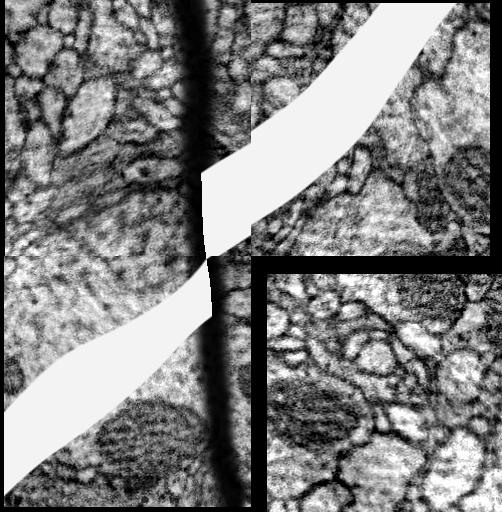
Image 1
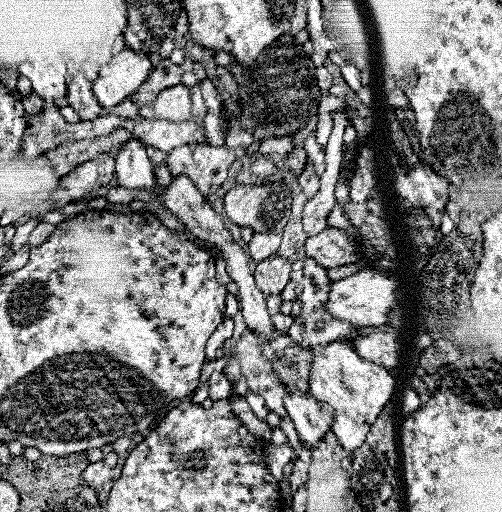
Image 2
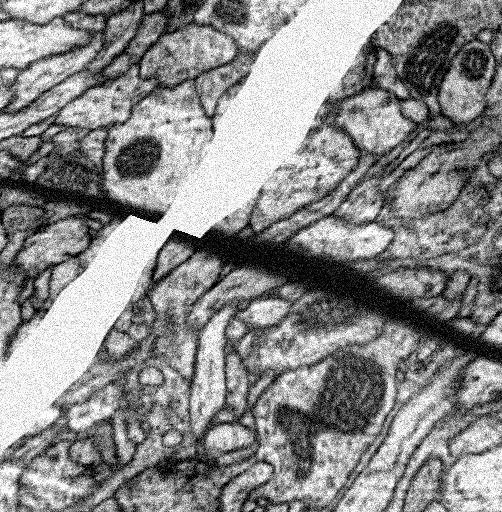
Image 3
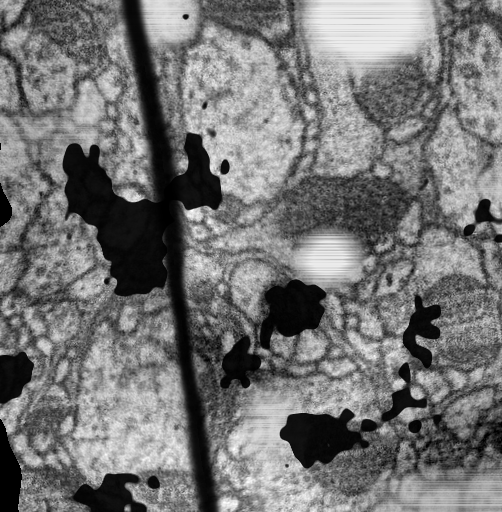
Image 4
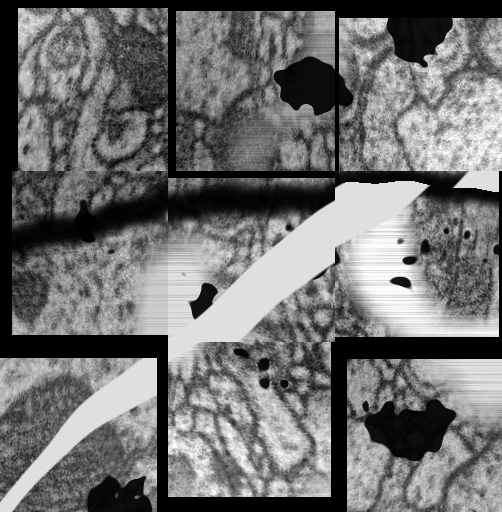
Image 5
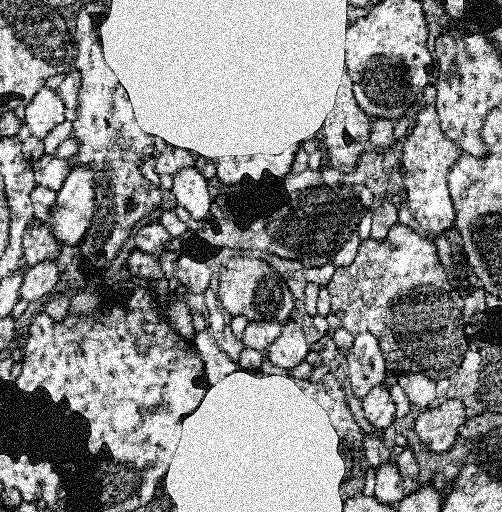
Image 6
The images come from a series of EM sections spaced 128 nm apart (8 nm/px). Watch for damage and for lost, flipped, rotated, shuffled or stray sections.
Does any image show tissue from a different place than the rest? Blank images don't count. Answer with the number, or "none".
3

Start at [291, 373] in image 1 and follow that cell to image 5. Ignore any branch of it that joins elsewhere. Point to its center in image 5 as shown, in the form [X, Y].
[225, 389]

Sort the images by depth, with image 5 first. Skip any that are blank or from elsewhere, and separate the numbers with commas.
5, 2, 1, 6, 4

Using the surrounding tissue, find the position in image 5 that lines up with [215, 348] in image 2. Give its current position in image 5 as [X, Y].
[176, 375]

